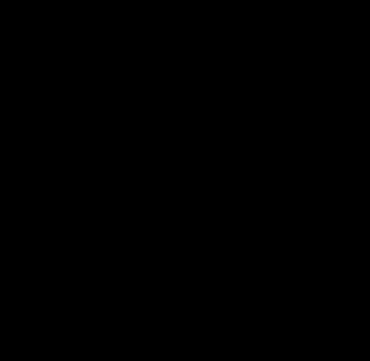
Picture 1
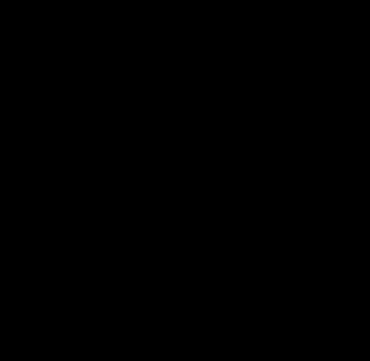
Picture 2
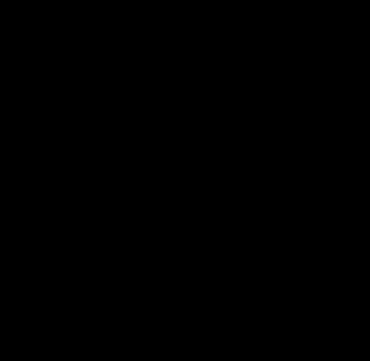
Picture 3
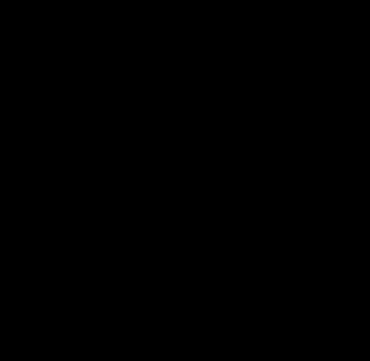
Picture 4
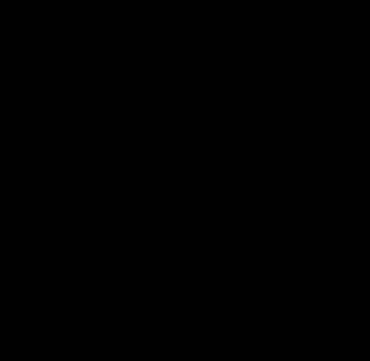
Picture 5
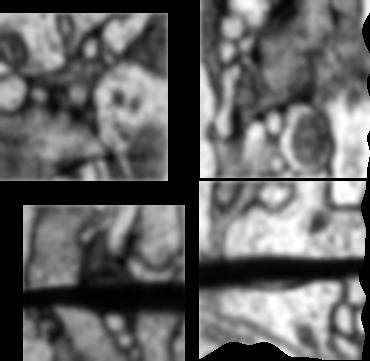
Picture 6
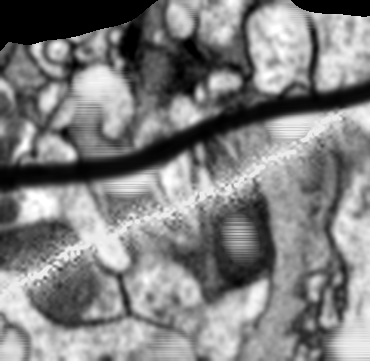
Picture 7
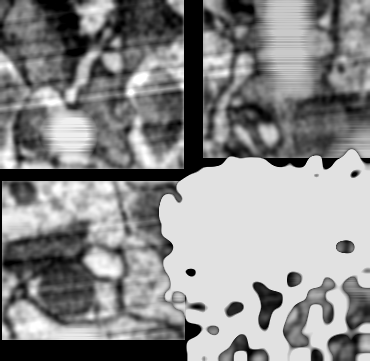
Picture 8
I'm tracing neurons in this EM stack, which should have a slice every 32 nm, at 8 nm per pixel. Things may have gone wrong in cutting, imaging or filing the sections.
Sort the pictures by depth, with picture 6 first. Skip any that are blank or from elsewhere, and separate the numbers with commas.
6, 8, 7

